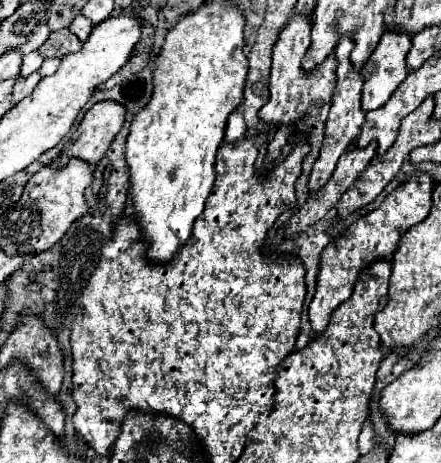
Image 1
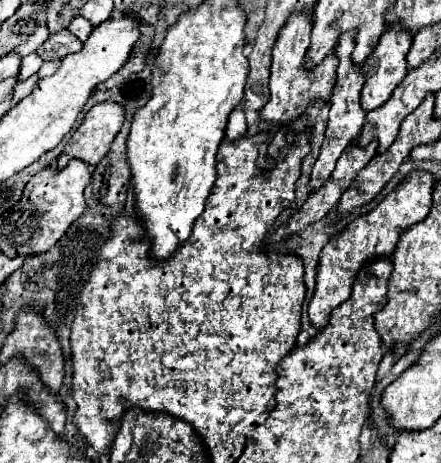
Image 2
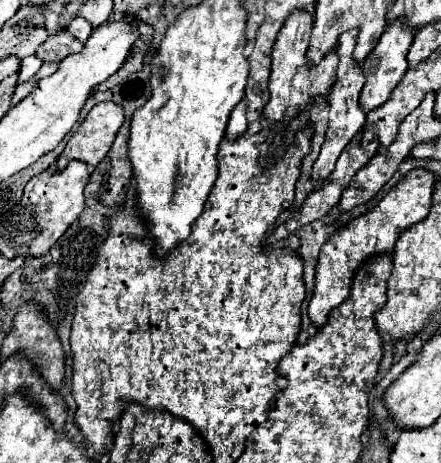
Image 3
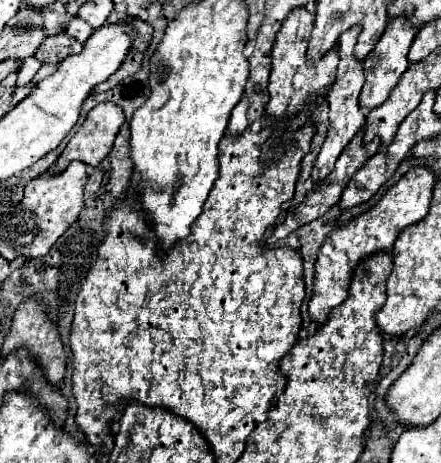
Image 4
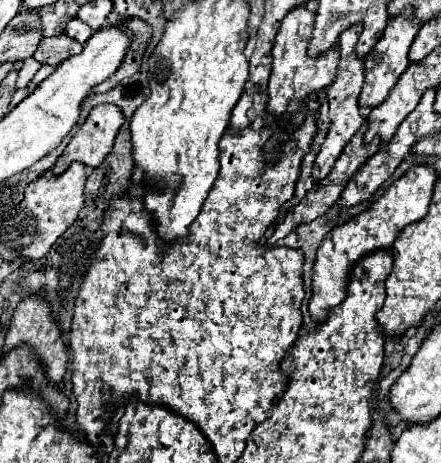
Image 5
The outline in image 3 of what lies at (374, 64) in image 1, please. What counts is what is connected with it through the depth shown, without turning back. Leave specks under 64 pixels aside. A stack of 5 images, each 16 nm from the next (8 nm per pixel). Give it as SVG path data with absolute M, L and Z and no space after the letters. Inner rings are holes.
M400 20L388 24L386 32L380 36L380 42L376 44L376 48L372 50L372 54L362 64L362 72L366 76L366 84L364 84L362 94L360 94L360 106L364 110L374 110L374 108L382 106L390 98L392 90L400 84L400 80L404 78L404 74L408 72L406 54L410 50L412 38L414 38L414 32L408 26L404 28L404 24Z

